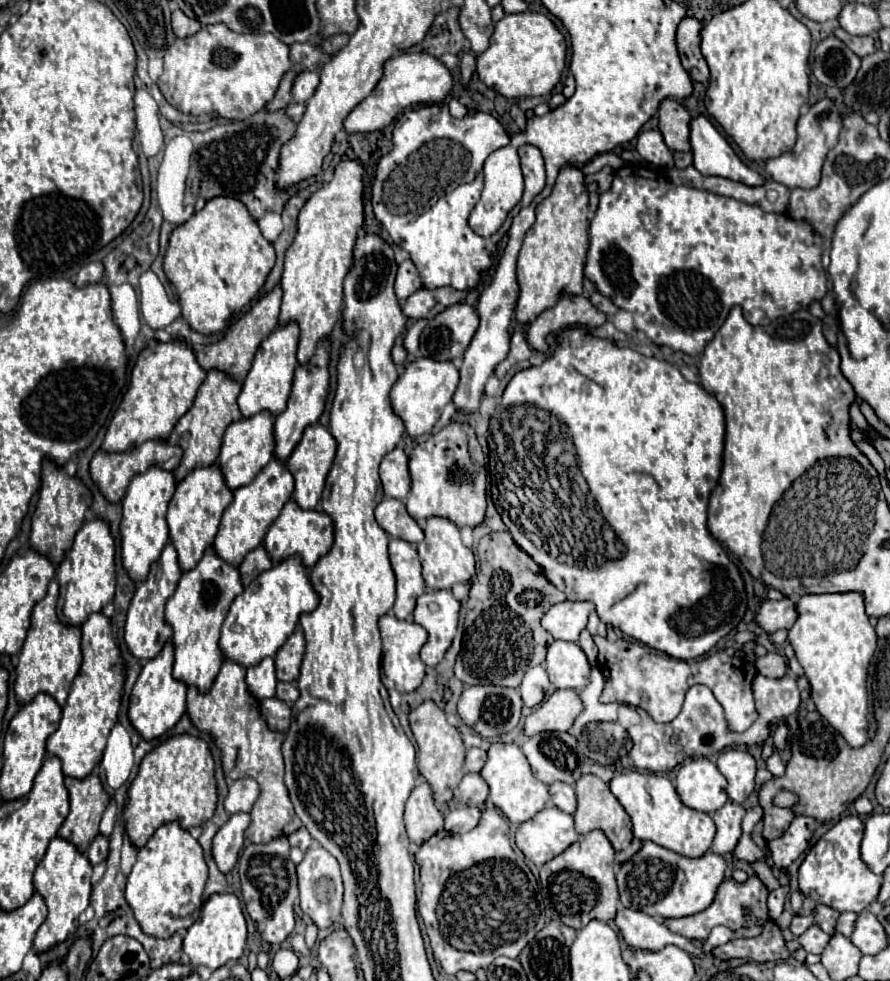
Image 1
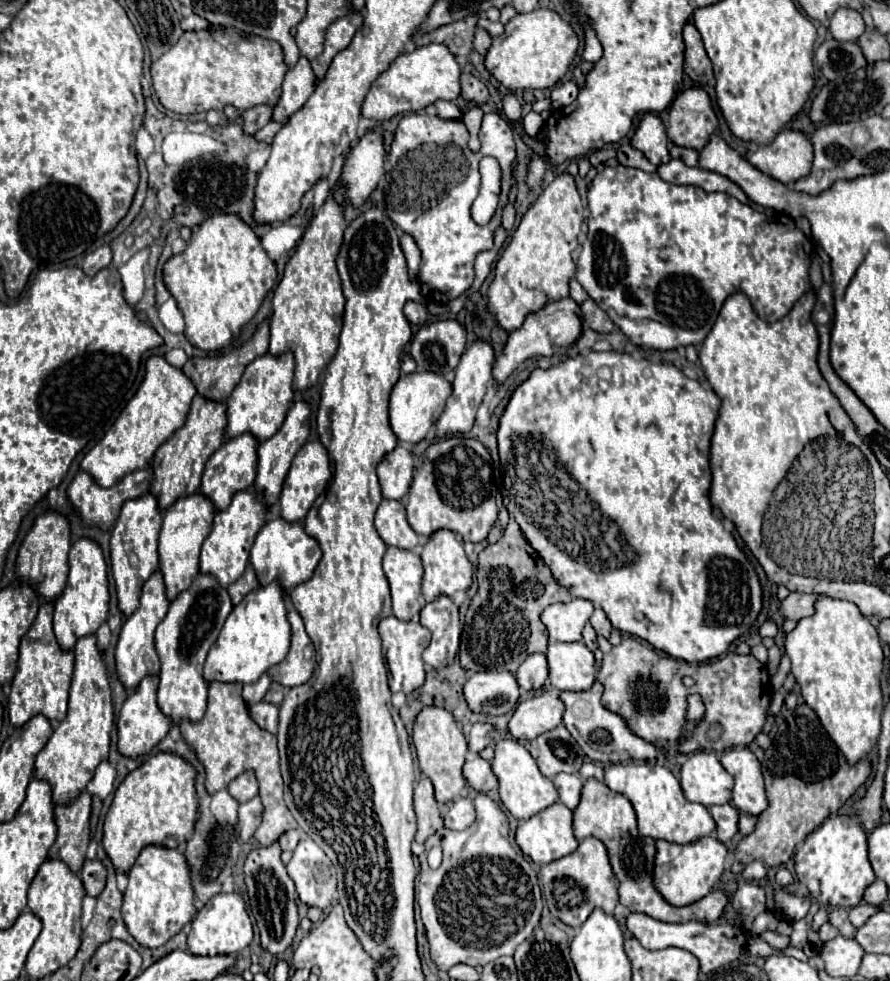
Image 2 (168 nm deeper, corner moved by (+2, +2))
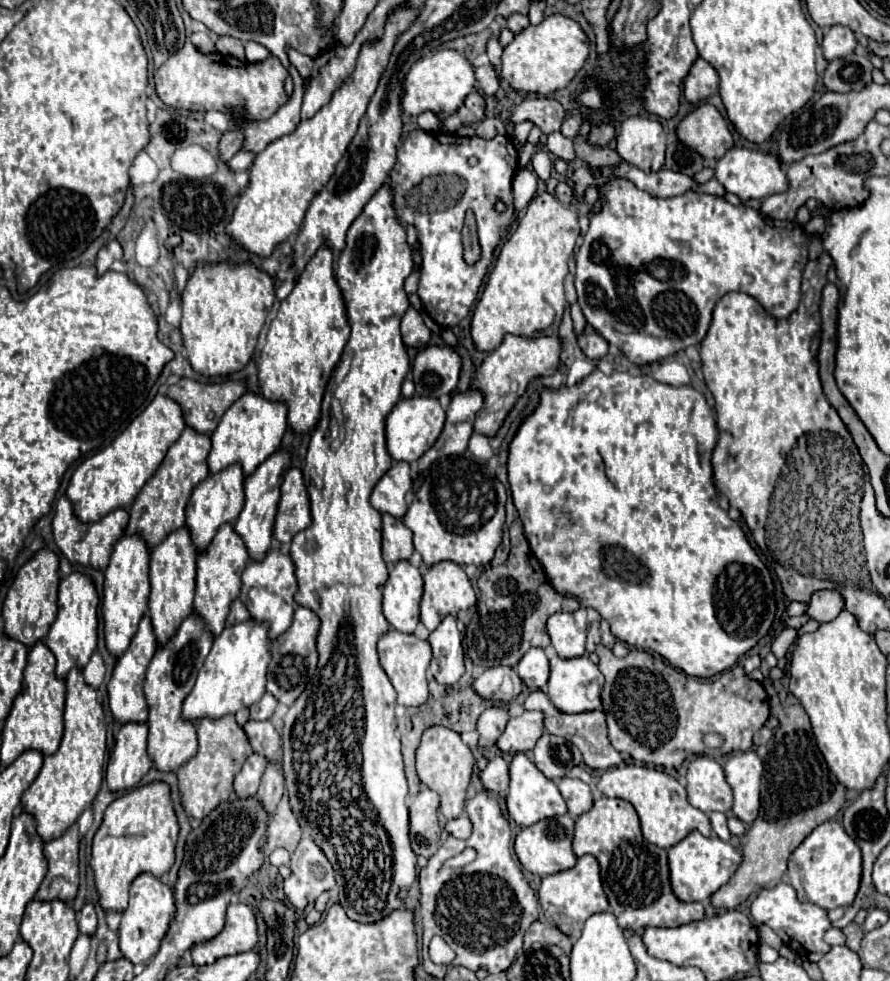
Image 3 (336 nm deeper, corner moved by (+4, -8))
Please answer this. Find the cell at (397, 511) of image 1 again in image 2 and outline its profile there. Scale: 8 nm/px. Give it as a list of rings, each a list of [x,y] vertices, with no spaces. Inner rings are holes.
[[[383,500],[375,514],[375,528],[387,546],[413,550],[419,544],[419,536],[407,524],[405,506],[399,500]]]

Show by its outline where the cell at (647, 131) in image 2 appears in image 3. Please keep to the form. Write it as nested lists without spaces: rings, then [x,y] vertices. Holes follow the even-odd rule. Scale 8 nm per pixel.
[[[627,118],[617,136],[617,152],[621,158],[643,172],[657,172],[665,162],[667,136],[663,126],[653,118]]]

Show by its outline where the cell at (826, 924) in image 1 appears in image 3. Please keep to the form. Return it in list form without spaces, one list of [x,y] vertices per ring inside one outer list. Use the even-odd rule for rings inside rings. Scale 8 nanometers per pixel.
[[[851,922],[849,926],[845,926],[843,928],[843,934],[847,936],[847,946],[851,948],[851,950],[859,950],[859,942],[861,942],[861,938],[863,938],[863,930],[861,930],[861,926],[857,926],[855,922]]]

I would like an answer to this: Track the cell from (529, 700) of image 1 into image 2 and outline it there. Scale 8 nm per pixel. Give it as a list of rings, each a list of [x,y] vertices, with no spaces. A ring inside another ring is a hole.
[[[531,654],[517,670],[517,682],[525,690],[541,690],[547,680],[547,658],[545,654]]]

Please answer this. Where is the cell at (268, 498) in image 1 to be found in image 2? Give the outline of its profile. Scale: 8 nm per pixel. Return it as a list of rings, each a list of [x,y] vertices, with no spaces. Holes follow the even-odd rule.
[[[247,490],[237,492],[233,496],[233,502],[223,512],[217,512],[215,518],[213,518],[211,532],[205,538],[203,548],[201,548],[199,570],[207,572],[207,574],[213,574],[215,580],[219,580],[219,584],[223,588],[233,584],[247,568],[251,544],[253,544],[257,532],[261,530],[261,526],[265,524],[265,518],[267,518],[267,506],[265,506],[261,494],[247,492]]]

